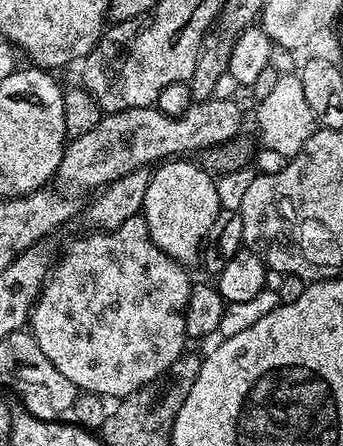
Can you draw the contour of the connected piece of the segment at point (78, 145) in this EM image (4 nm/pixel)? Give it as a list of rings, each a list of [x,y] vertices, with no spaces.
[[[214,96],[206,101],[191,103],[182,115],[176,117],[168,116],[154,106],[124,108],[122,111],[103,115],[92,130],[73,137],[65,145],[57,179],[65,184],[65,189],[77,188],[80,192],[87,188],[99,190],[136,168],[192,154],[188,152],[194,150],[200,152],[235,139],[241,133],[242,110],[234,101],[220,97]]]

